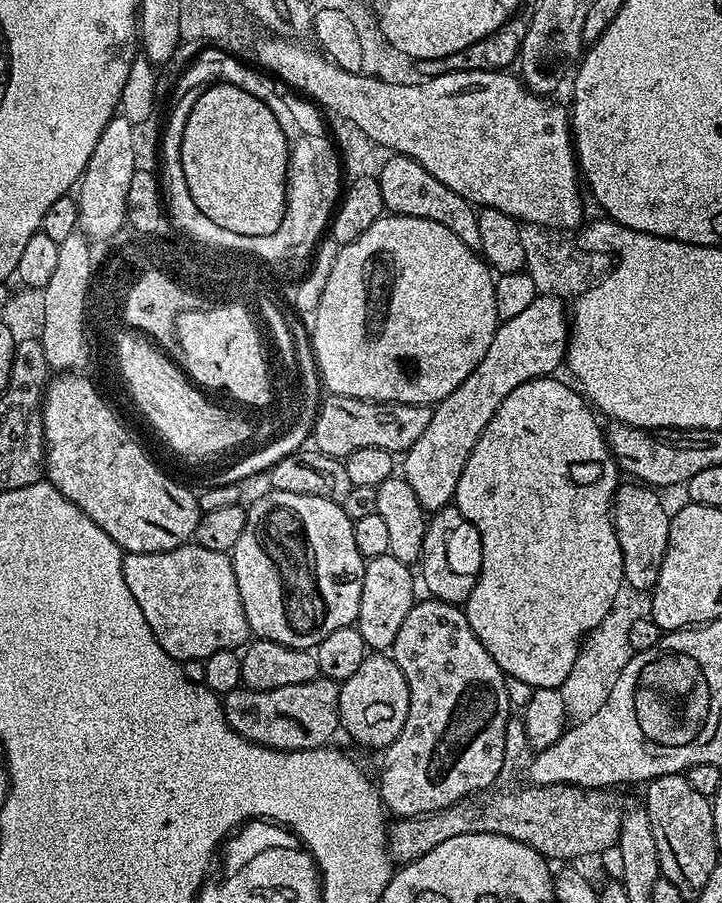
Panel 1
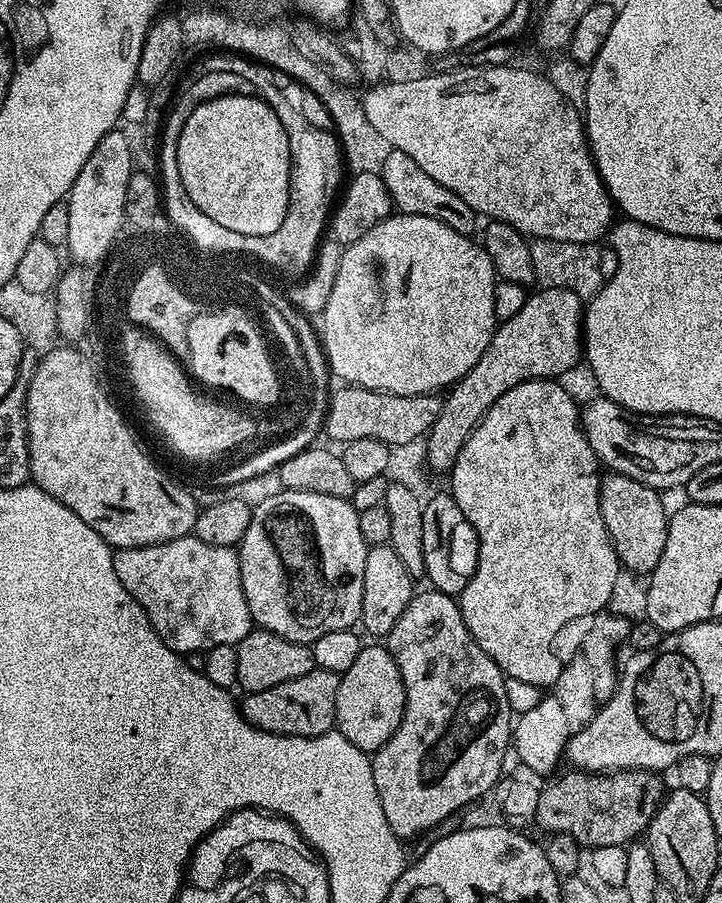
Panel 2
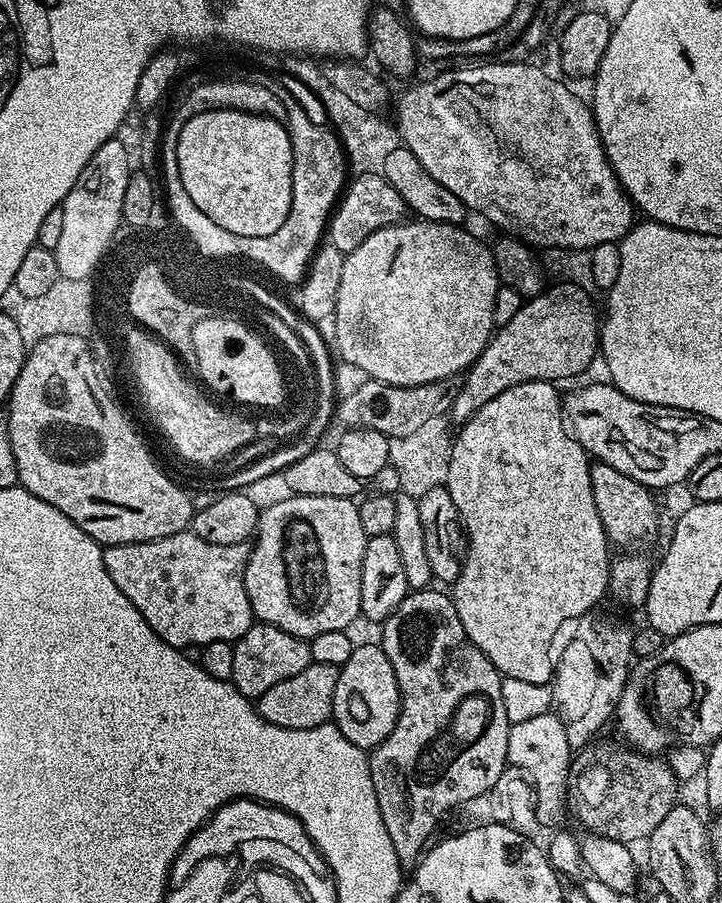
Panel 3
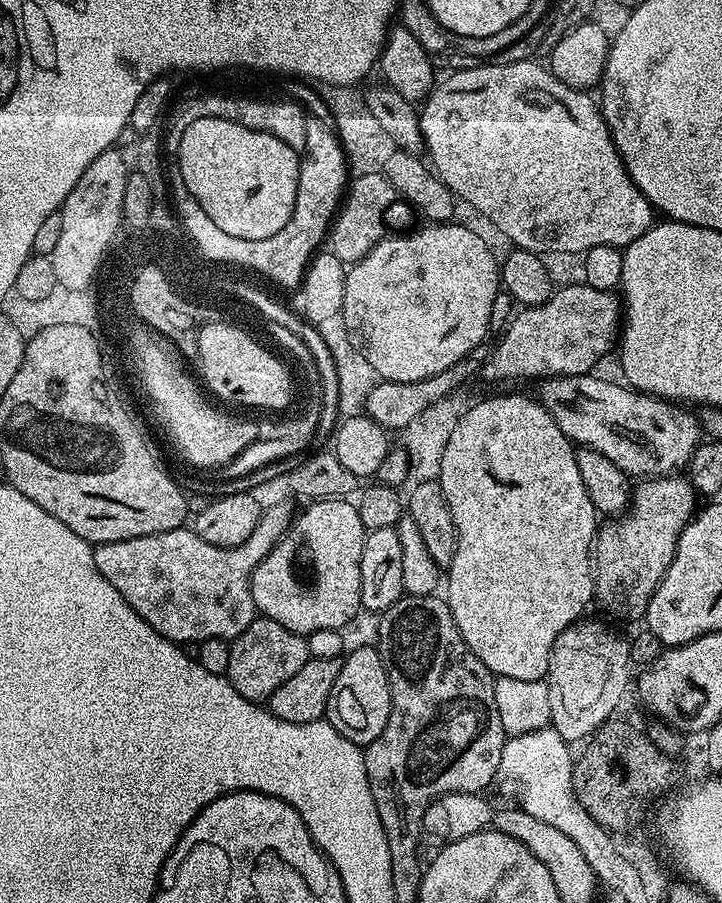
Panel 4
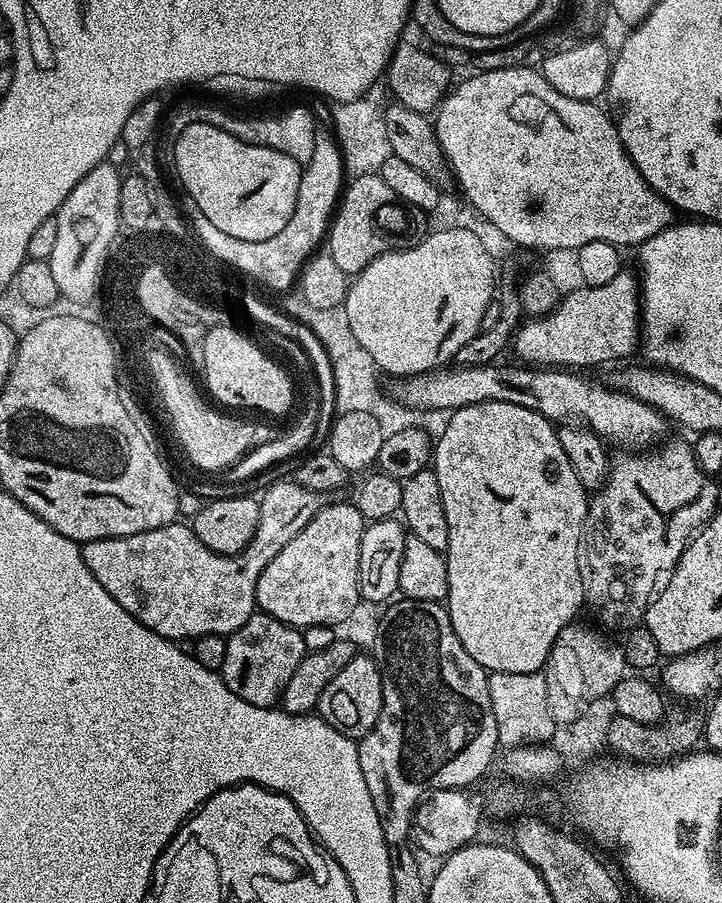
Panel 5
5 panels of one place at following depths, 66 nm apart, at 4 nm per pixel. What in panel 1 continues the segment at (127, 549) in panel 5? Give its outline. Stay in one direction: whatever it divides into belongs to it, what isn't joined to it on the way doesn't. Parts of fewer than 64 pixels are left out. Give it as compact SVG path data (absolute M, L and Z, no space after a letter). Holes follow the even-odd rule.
M195 542L184 544L169 552L129 552L122 562L122 578L126 578L126 586L130 586L130 594L134 594L134 602L142 609L142 618L150 626L154 638L158 638L158 646L170 654L170 658L183 662L186 659L205 660L210 654L218 654L218 650L240 650L249 643L250 633L246 622L246 610L242 610L242 594L238 594L238 578L234 578L234 566L231 555L218 550L206 550L206 546Z

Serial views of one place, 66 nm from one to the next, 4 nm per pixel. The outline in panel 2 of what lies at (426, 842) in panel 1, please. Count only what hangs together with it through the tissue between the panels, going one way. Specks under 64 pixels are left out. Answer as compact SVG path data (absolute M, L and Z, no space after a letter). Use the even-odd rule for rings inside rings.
M568 770L565 776L558 777L552 785L541 787L535 823L540 823L541 830L549 834L569 835L588 850L631 845L647 833L648 823L660 809L660 802L666 795L666 787L660 779L654 772L597 774Z

